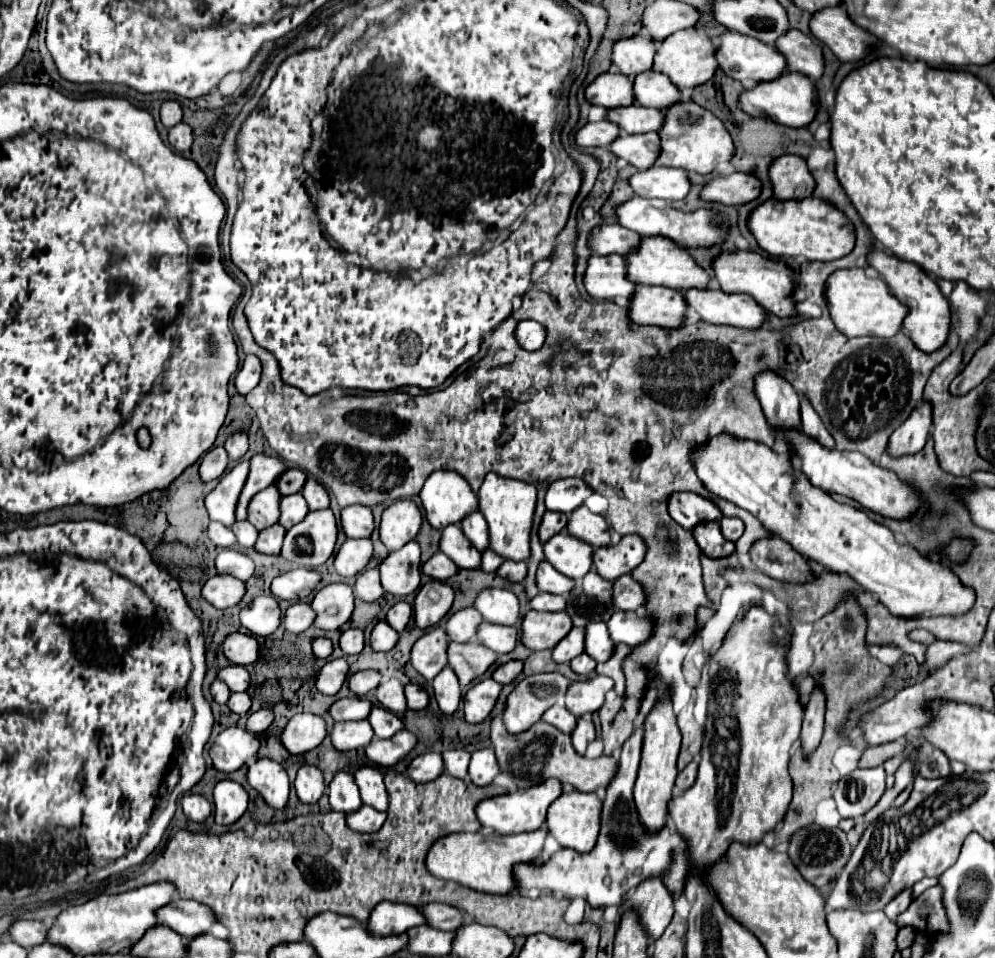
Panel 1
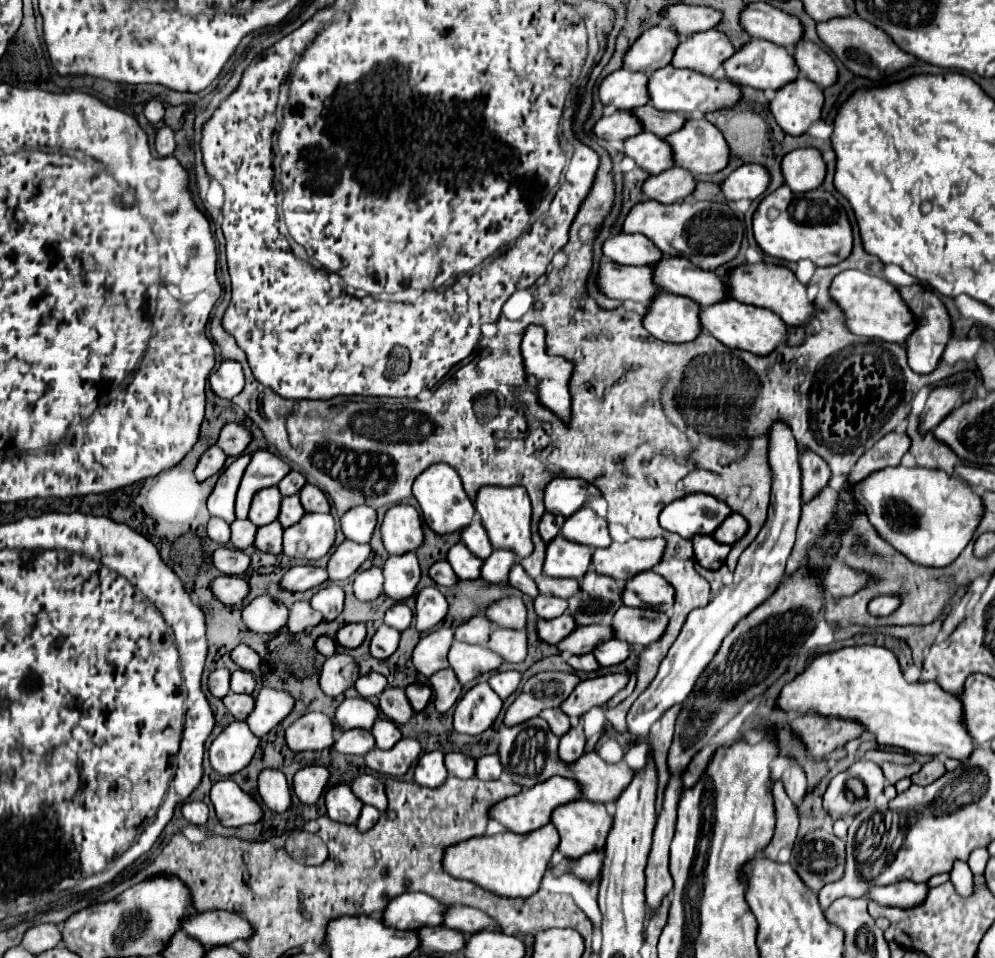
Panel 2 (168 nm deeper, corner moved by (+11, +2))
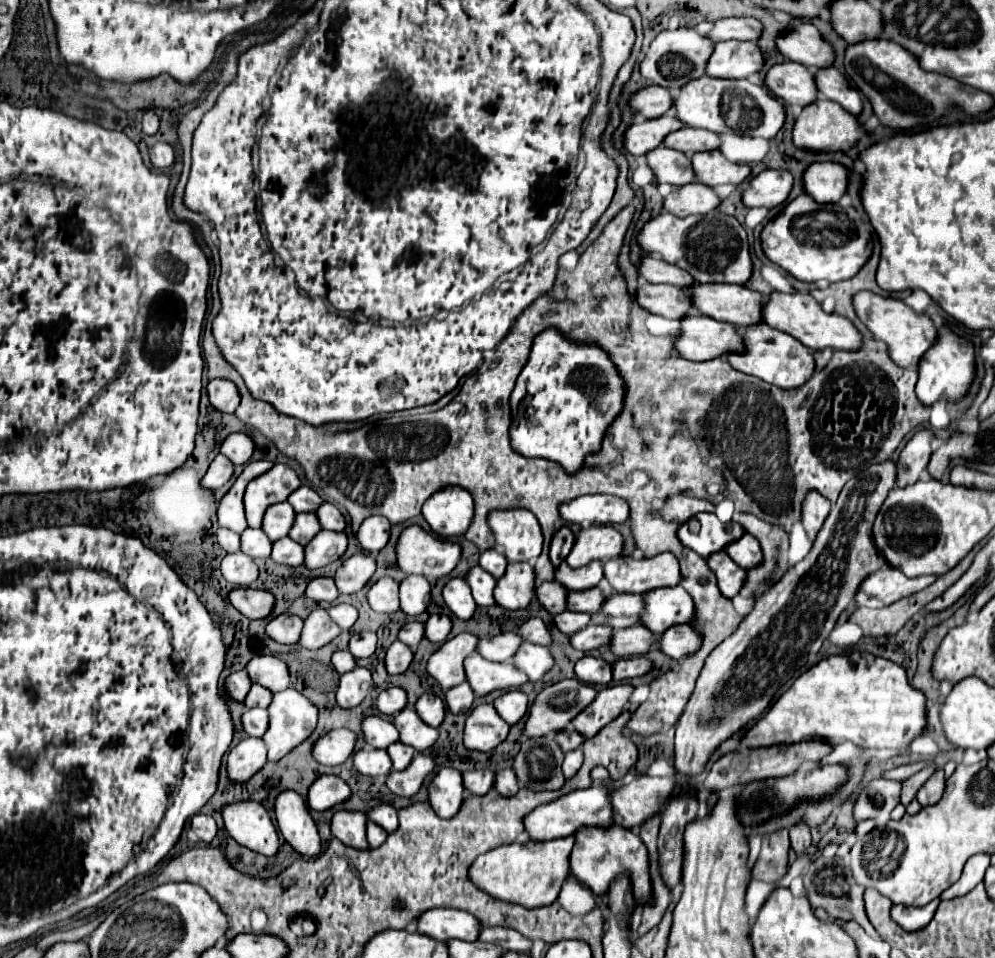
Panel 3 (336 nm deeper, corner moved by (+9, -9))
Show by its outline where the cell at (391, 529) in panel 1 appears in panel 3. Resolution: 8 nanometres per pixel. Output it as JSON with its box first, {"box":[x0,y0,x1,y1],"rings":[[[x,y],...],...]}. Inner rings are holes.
{"box":[398,525,462,579],"rings":[[[412,525],[404,529],[398,545],[398,567],[406,575],[422,575],[426,579],[440,579],[452,573],[460,561],[462,547],[458,541],[440,539]]]}

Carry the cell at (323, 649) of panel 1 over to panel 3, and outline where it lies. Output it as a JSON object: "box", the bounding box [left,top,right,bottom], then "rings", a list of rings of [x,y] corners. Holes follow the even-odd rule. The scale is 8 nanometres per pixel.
{"box":[332,651,356,675],"rings":[[[336,651],[332,655],[332,665],[342,675],[342,673],[348,673],[348,671],[352,671],[356,667],[356,659],[350,655],[350,651]]]}

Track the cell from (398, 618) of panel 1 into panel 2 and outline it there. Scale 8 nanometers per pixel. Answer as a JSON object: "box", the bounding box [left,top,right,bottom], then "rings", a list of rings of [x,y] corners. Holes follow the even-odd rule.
{"box":[384,604,412,632],"rings":[[[394,604],[386,614],[384,614],[384,624],[396,628],[398,632],[404,632],[412,622],[412,610],[406,604]]]}

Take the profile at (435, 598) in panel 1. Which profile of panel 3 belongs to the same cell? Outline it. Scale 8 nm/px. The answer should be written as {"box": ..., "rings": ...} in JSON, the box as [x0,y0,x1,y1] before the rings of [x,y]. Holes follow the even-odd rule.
{"box":[426,613,452,643],"rings":[[[434,613],[426,621],[426,639],[430,639],[432,643],[442,643],[442,641],[446,641],[450,629],[452,629],[450,617],[442,615],[442,613]]]}

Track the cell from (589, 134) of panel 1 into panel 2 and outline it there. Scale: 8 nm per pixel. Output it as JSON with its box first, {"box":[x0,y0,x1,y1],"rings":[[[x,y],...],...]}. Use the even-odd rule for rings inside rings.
{"box":[594,112,642,140],"rings":[[[614,112],[612,116],[602,116],[594,124],[594,134],[602,140],[626,140],[642,132],[640,122],[630,112]]]}

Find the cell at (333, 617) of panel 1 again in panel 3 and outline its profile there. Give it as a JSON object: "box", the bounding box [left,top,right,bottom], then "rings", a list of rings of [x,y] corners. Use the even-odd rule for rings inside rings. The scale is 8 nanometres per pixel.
{"box":[328,605,358,629],"rings":[[[332,605],[328,613],[340,625],[340,629],[350,629],[358,619],[358,611],[352,605]]]}

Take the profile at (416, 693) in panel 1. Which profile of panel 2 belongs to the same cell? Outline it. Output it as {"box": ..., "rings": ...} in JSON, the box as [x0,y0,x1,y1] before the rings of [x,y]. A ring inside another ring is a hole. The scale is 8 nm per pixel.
{"box":[406,682,432,712],"rings":[[[414,682],[414,684],[406,686],[406,696],[408,696],[412,708],[414,708],[416,712],[420,712],[420,710],[426,708],[426,704],[428,704],[428,700],[430,700],[430,696],[432,696],[432,690],[430,690],[428,684]]]}

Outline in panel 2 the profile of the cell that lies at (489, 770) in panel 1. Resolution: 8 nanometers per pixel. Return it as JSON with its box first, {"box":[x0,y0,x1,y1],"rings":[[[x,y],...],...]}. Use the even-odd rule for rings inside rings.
{"box":[474,754,502,780],"rings":[[[484,754],[476,760],[476,772],[474,778],[478,780],[496,780],[500,778],[502,768],[500,768],[500,760],[496,754]]]}

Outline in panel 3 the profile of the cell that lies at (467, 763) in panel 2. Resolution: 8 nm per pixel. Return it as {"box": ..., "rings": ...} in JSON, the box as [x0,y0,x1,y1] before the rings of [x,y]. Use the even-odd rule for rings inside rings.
{"box":[462,771,496,795],"rings":[[[468,771],[462,777],[464,777],[464,787],[474,795],[486,795],[496,781],[494,771]]]}

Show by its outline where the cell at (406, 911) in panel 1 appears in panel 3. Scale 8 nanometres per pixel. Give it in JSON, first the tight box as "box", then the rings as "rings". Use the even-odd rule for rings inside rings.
{"box":[418,909,482,941],"rings":[[[430,909],[418,919],[418,931],[424,935],[434,935],[434,939],[462,939],[476,941],[482,923],[468,911],[458,909]]]}

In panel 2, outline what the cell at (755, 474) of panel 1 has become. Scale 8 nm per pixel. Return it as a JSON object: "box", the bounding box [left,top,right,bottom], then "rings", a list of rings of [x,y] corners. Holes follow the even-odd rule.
{"box":[868,594,902,616],"rings":[[[882,594],[876,596],[868,602],[868,612],[872,612],[872,616],[890,616],[892,612],[896,612],[900,608],[902,600],[896,594]]]}

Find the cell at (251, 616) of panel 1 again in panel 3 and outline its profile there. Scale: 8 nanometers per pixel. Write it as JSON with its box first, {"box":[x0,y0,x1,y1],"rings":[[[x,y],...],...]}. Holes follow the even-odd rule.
{"box":[266,615,304,643],"rings":[[[278,615],[266,625],[266,633],[278,643],[298,643],[304,621],[298,615]]]}

